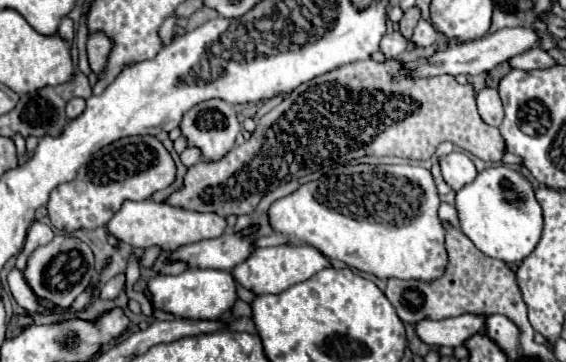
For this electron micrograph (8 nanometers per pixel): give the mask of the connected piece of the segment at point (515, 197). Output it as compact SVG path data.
M505 165L485 169L473 183L459 189L455 207L461 221L461 231L475 243L479 251L493 259L519 263L541 239L543 215L533 193L533 185L527 181L527 177Z

